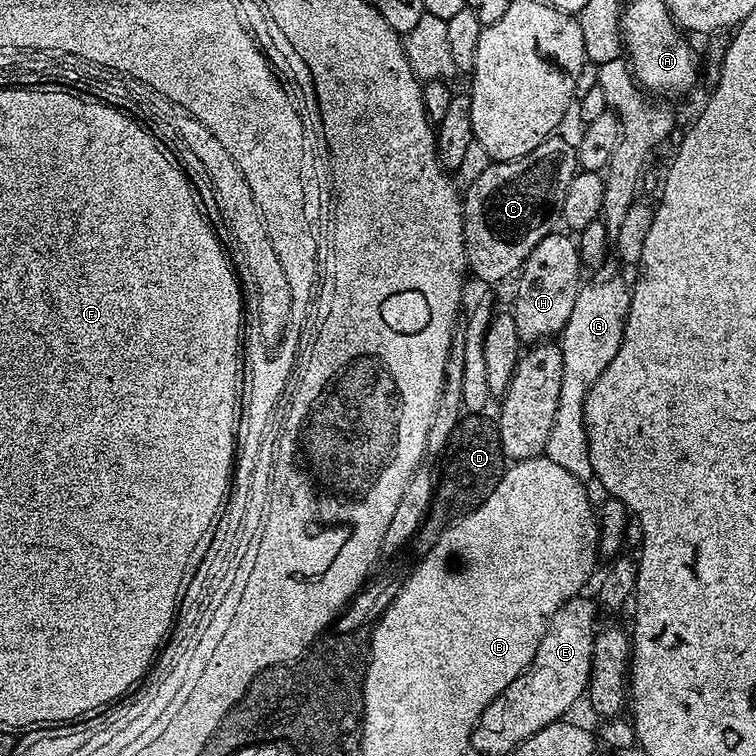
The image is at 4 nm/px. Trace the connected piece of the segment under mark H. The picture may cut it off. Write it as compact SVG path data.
M554 230L526 258L518 273L516 297L512 300L510 311L514 326L518 326L518 338L521 345L531 346L559 337L566 326L570 314L574 311L574 301L580 293L582 265L577 241L563 231Z

